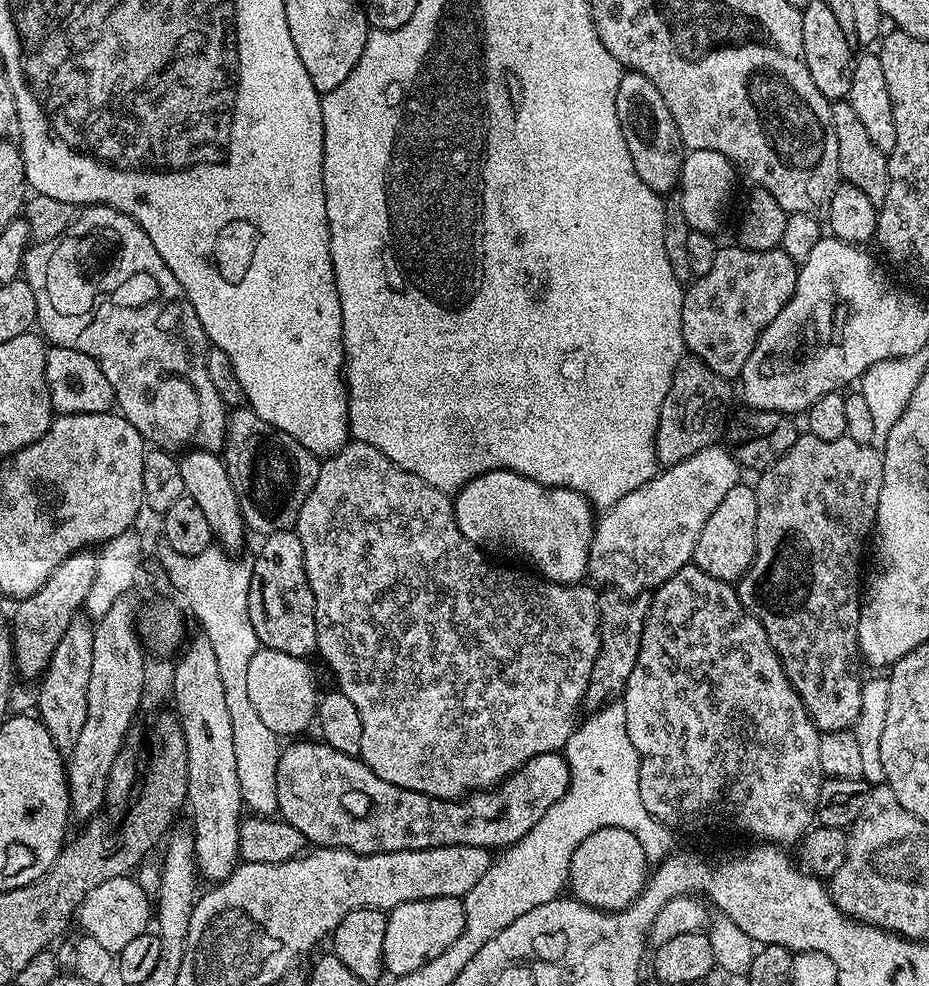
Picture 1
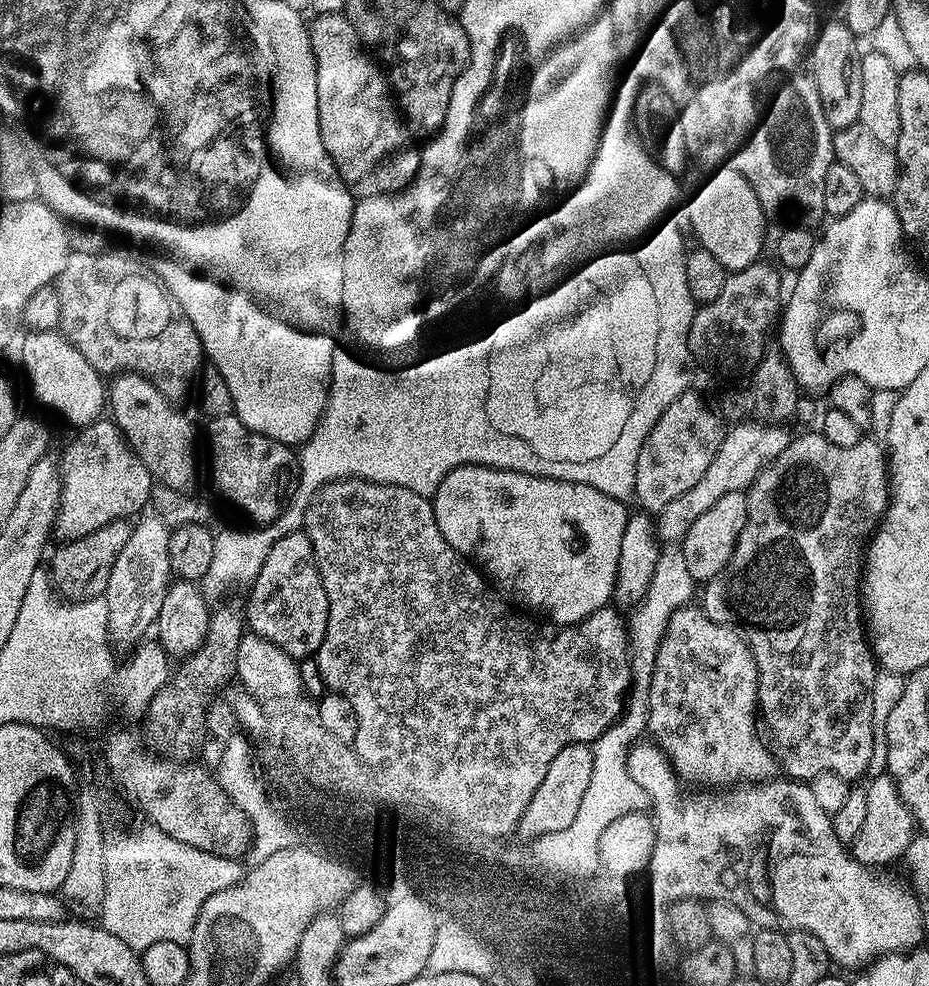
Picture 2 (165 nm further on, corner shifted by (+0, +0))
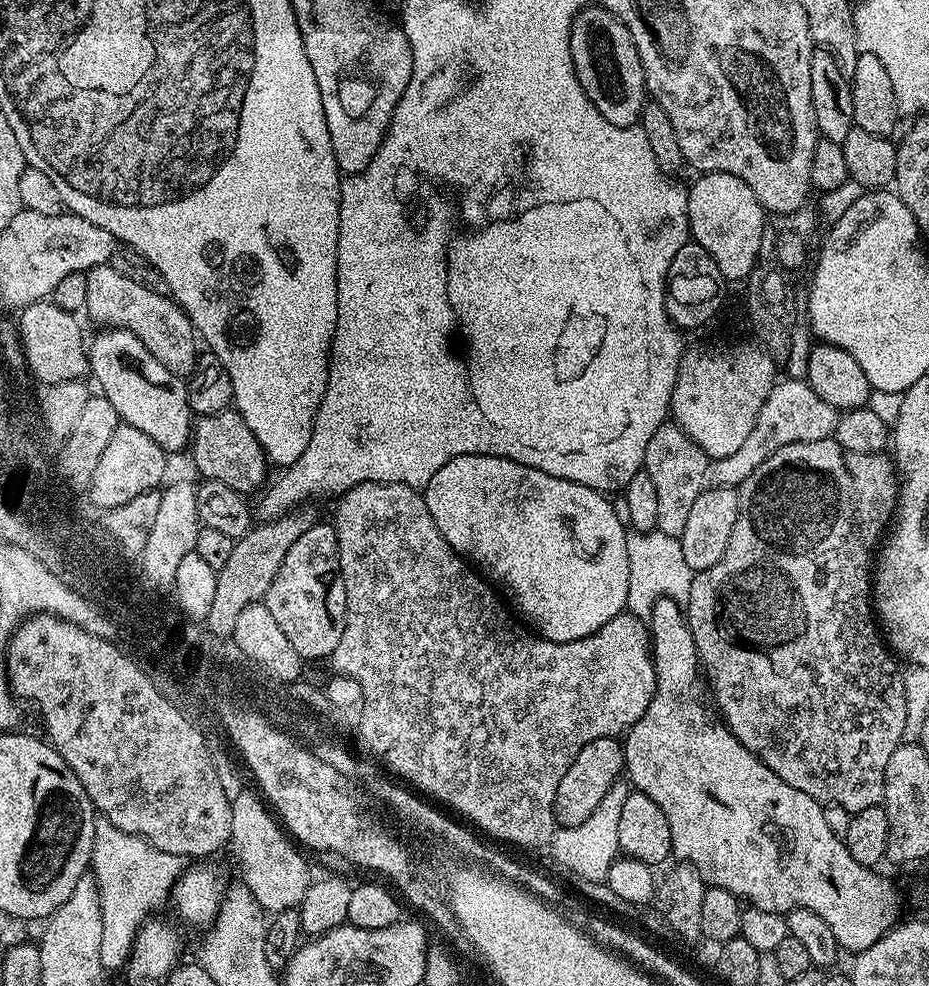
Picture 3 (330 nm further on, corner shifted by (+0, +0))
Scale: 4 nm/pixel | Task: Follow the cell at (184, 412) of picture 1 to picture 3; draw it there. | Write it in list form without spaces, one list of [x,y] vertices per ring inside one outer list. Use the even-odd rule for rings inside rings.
[[[111,263],[94,266],[86,274],[86,316],[105,329],[121,328],[138,338],[175,376],[191,376],[198,355],[198,333],[184,309],[163,291],[138,286]]]

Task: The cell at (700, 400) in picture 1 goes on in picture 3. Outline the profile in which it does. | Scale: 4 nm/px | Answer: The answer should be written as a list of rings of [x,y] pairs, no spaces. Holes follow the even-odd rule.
[[[666,422],[654,430],[654,438],[646,446],[643,472],[650,474],[658,494],[658,522],[655,531],[680,537],[694,506],[694,498],[704,491],[710,476],[710,458],[675,422]]]

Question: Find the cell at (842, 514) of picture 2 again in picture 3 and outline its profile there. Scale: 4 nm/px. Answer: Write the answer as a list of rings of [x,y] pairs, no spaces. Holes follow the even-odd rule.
[[[834,438],[794,442],[790,446],[782,446],[782,450],[774,450],[774,454],[770,454],[770,458],[766,458],[766,462],[762,462],[750,478],[739,484],[738,522],[734,522],[726,554],[722,554],[722,559],[715,566],[710,566],[710,570],[693,575],[686,601],[686,619],[696,643],[696,654],[706,684],[712,687],[716,704],[724,715],[723,723],[735,734],[738,742],[742,742],[746,750],[753,752],[765,766],[774,770],[782,782],[794,786],[794,790],[802,790],[802,794],[810,794],[810,798],[822,806],[837,804],[853,814],[883,805],[886,762],[890,762],[890,754],[894,754],[906,736],[906,698],[900,677],[902,668],[896,665],[897,657],[886,647],[878,631],[870,603],[870,561],[893,519],[898,503],[898,469],[886,457],[879,452],[854,454],[854,450],[846,450]]]

